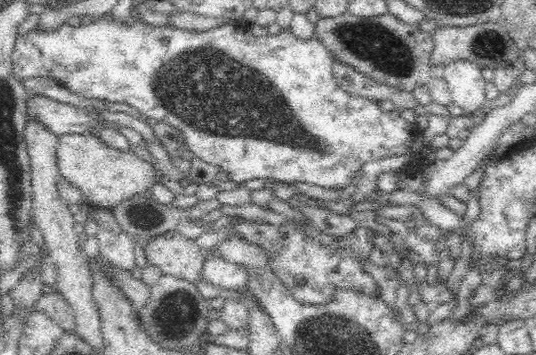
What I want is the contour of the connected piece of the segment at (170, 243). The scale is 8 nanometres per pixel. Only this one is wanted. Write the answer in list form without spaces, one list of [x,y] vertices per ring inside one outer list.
[[[178,230],[154,236],[141,246],[147,265],[159,267],[164,275],[192,283],[202,279],[205,253],[195,240],[186,238]]]

